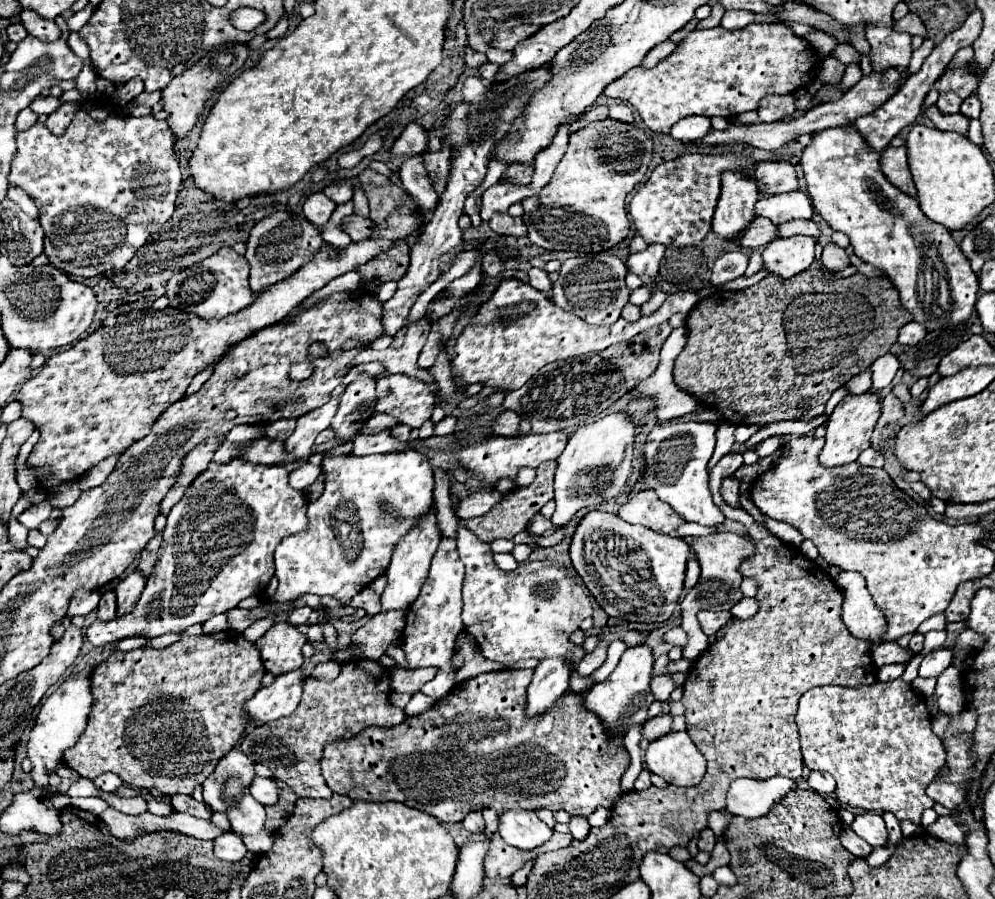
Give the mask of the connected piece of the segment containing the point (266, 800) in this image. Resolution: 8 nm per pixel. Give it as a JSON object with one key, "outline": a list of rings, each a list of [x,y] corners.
{"outline":[[[255,777],[255,779],[251,781],[251,785],[249,785],[249,791],[251,791],[251,795],[253,795],[259,803],[263,803],[263,805],[275,803],[275,801],[277,801],[277,795],[279,795],[275,781],[269,779],[269,777]]]}

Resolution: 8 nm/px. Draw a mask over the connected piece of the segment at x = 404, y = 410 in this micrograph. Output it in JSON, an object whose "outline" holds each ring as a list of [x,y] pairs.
{"outline":[[[387,373],[377,379],[375,411],[395,417],[399,423],[419,427],[431,417],[437,397],[429,393],[427,385],[403,373]]]}

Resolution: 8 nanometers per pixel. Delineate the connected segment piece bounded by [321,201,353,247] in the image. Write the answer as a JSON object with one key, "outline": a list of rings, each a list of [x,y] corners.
{"outline":[[[347,201],[345,205],[337,205],[337,209],[331,215],[331,219],[321,229],[325,243],[329,243],[333,247],[347,247],[352,242],[351,237],[341,229],[343,219],[347,215],[351,215],[351,213],[353,213],[353,203],[351,201]]]}

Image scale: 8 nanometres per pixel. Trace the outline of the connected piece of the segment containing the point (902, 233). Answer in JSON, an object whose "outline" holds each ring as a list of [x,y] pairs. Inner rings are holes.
{"outline":[[[853,125],[815,133],[811,145],[803,149],[801,165],[815,211],[831,229],[849,237],[859,259],[885,273],[899,291],[901,307],[913,315],[915,323],[935,331],[969,319],[975,309],[979,283],[967,257],[947,227],[923,215],[917,199],[887,183],[879,167],[879,153],[867,151],[863,137]]]}

